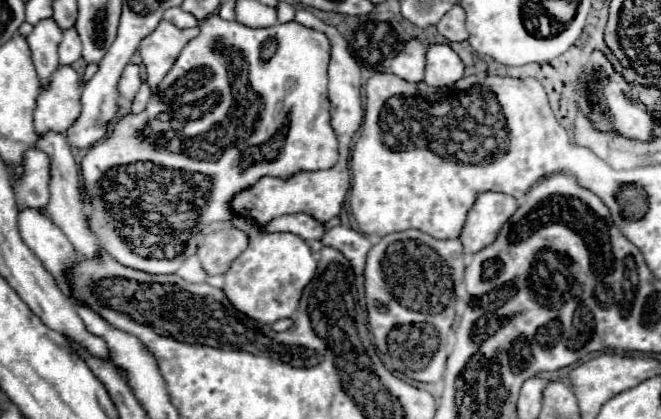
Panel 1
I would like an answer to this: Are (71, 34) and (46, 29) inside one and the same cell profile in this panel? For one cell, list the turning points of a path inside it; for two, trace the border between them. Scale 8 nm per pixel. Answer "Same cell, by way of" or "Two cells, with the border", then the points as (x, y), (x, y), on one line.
Two cells, with the border (60, 65), (58, 59), (58, 49), (59, 44), (63, 39), (64, 31)

